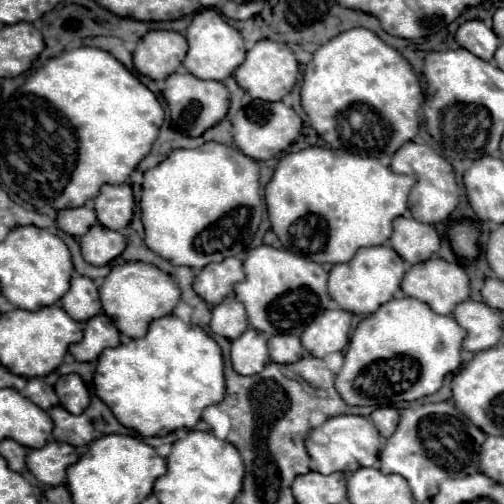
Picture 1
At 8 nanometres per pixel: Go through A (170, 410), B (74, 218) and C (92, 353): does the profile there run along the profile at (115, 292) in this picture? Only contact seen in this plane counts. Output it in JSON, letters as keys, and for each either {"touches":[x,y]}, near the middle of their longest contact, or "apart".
{"A":{"touches":[148,327]},"B":"apart","C":{"touches":[113,324]}}

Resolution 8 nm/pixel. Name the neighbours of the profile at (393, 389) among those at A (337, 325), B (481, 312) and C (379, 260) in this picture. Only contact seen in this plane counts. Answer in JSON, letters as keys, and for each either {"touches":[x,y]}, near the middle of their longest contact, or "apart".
{"A":{"touches":[348,342]},"B":{"touches":[461,327]},"C":{"touches":[379,306]}}

